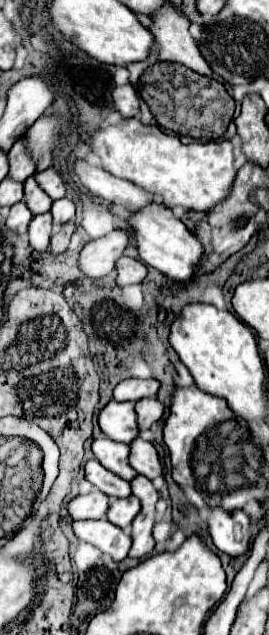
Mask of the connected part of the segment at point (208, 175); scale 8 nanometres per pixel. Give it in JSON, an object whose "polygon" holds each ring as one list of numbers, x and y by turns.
{"polygon":[[116,86,112,98,116,110,130,120,120,126,100,128,92,134,92,150,100,156,106,172,136,182,144,190,160,196,168,208,184,206,186,210,210,212,226,200,236,176,232,144,228,140,182,144,178,136,166,134,158,126,142,124,140,118,134,118,140,112,140,98,134,86]]}

